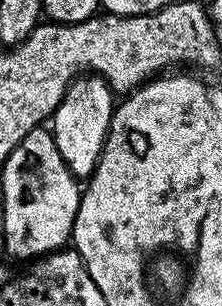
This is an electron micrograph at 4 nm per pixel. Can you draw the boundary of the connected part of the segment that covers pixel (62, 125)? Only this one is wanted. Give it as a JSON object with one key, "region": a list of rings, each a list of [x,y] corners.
{"region":[[[81,75],[69,84],[51,118],[51,132],[59,155],[63,155],[63,163],[67,163],[74,177],[88,179],[95,171],[109,134],[114,108],[115,94],[104,77]]]}

